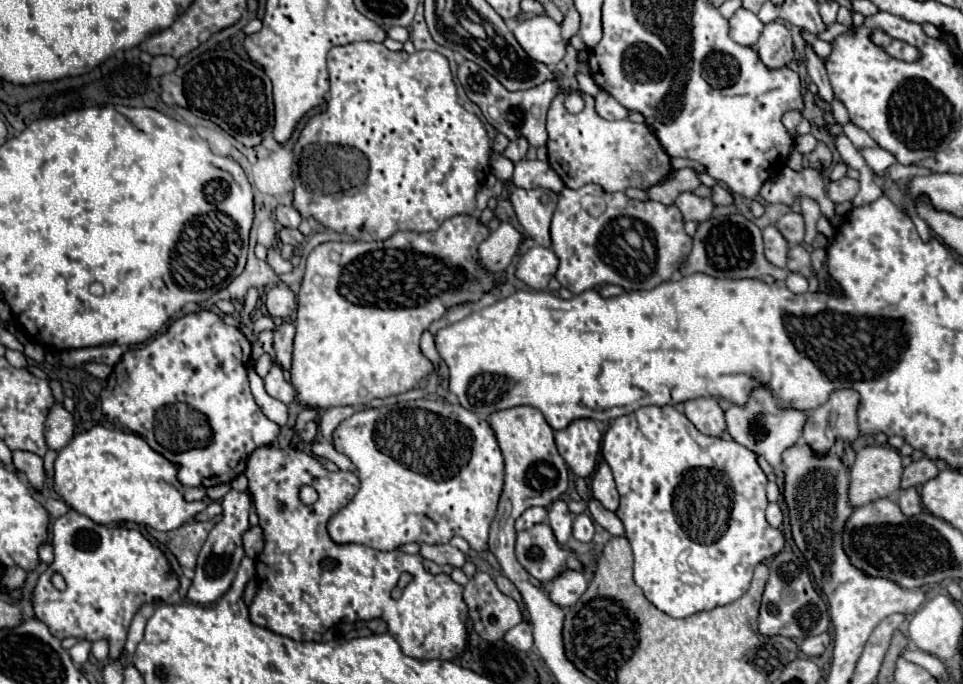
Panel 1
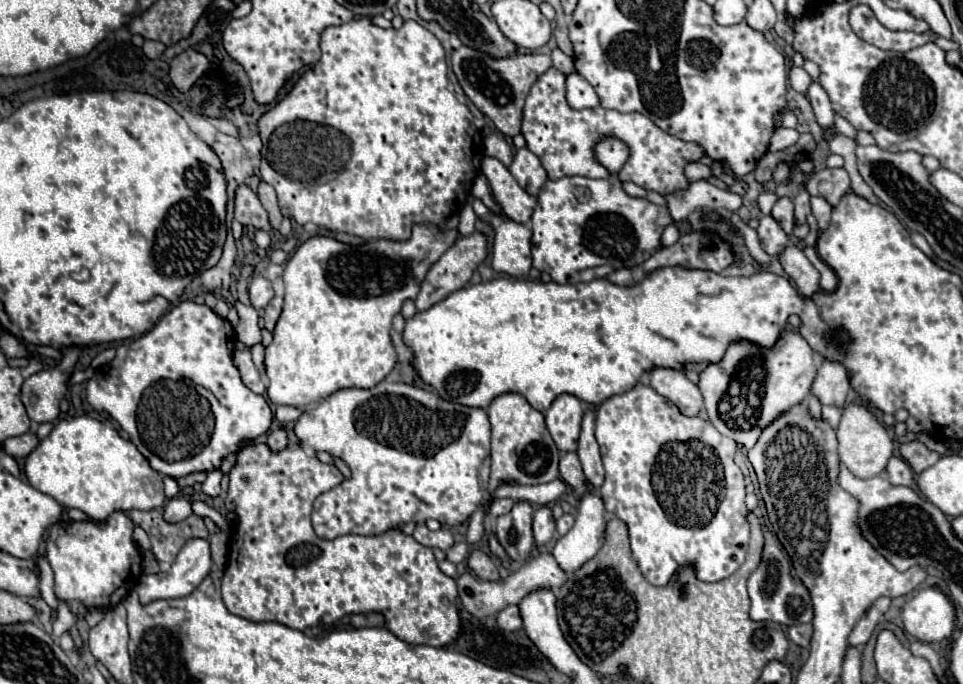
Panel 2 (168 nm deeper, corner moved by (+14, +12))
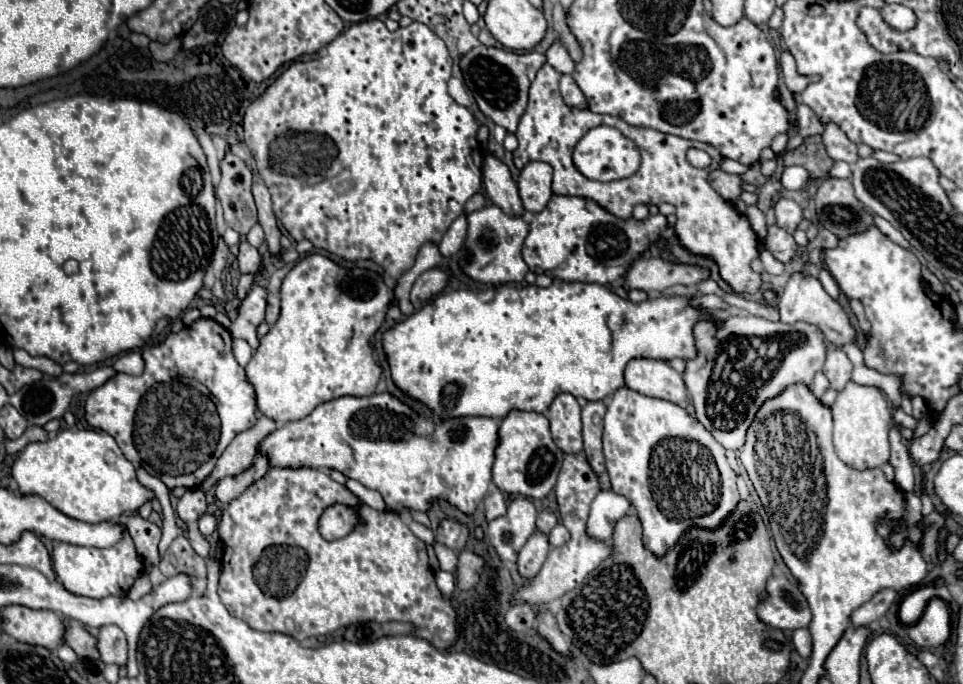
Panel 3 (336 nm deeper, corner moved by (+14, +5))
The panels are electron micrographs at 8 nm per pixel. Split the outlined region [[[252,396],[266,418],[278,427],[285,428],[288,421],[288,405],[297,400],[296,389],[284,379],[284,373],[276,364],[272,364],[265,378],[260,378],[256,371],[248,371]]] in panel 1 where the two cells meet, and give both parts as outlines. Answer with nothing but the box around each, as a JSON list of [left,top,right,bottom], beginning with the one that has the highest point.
[[263,364,297,406],[248,369,289,428]]

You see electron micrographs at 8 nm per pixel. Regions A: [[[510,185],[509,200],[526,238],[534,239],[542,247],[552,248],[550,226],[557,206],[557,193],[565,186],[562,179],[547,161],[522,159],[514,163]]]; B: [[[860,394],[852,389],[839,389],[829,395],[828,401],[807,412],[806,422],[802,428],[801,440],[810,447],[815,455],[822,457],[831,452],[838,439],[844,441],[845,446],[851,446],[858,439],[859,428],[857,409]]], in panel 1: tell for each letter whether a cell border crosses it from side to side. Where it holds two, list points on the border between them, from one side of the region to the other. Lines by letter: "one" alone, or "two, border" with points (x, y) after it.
A: two, border (512, 187), (534, 188), (540, 186), (553, 190), (556, 193)
B: one

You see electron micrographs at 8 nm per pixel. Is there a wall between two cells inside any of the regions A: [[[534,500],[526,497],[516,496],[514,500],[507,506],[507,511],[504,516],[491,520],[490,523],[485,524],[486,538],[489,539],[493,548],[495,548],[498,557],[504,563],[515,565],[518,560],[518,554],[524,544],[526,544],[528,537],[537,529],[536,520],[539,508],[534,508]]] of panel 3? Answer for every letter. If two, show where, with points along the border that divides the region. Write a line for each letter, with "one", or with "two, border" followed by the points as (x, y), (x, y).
A: one

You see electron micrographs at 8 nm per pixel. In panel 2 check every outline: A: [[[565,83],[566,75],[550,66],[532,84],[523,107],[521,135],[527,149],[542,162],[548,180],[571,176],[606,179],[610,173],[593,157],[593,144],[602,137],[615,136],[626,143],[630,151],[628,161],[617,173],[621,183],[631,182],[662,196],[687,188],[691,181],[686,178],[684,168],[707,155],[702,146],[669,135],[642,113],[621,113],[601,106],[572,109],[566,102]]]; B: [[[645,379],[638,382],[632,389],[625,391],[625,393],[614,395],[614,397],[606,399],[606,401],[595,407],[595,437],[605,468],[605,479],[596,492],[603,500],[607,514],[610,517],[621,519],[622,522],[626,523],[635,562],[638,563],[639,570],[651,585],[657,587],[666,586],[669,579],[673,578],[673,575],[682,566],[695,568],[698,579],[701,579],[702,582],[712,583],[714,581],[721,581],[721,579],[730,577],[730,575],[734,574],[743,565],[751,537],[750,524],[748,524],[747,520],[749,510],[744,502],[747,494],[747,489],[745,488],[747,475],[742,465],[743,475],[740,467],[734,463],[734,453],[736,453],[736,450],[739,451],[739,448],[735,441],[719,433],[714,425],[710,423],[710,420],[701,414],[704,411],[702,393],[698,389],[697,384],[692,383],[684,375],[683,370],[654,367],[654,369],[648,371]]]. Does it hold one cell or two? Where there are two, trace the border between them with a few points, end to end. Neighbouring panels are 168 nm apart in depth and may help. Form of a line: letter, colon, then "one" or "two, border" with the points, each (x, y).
A: one
B: two, border (647, 380), (659, 394), (667, 398), (682, 413), (688, 416), (700, 414)

